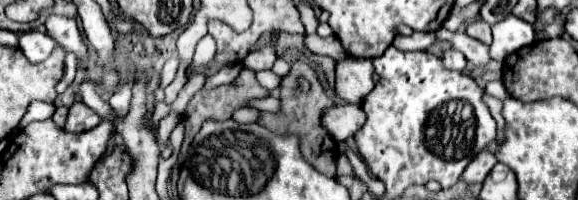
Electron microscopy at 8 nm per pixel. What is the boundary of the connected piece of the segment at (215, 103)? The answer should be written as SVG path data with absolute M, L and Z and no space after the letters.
M241 69L239 77L237 77L233 83L229 83L229 85L221 85L221 87L215 87L215 89L201 89L199 93L195 93L195 95L191 97L191 101L187 103L187 109L185 109L185 113L183 113L185 139L183 139L183 147L181 147L181 153L179 153L179 165L185 161L187 149L189 149L193 137L199 133L199 129L201 129L201 125L203 125L203 121L205 121L207 117L213 117L213 119L217 119L217 121L219 121L219 119L229 119L235 109L245 107L245 105L249 105L251 99L261 99L261 97L269 97L269 91L259 85L259 81L257 81L257 77L255 77L255 71L251 71L251 69Z

